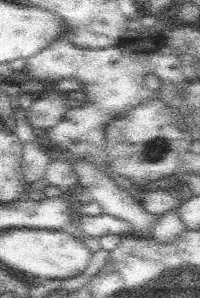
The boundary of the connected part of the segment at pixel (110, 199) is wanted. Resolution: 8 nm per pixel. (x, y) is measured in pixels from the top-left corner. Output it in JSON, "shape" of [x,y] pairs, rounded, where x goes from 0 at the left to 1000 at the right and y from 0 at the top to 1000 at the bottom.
{"shape":[[[380,530],[365,567],[395,597],[400,621],[415,621],[415,628],[430,628],[430,638],[445,638],[470,691],[495,691],[510,715],[540,715],[540,721],[640,742],[665,758],[665,768],[680,772],[685,785],[755,785],[765,765],[780,758],[780,742],[790,742],[790,725],[750,715],[705,674],[690,678],[690,661],[665,658],[640,638],[600,628],[560,594],[535,587],[530,574],[460,557],[415,530]]]}

